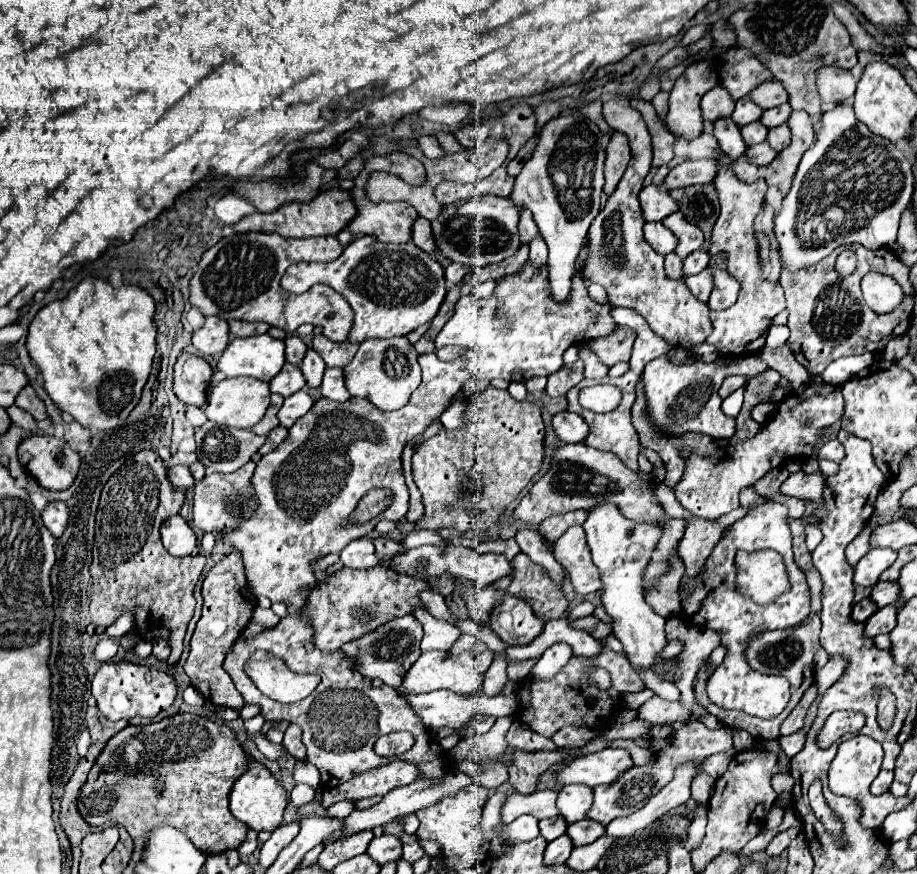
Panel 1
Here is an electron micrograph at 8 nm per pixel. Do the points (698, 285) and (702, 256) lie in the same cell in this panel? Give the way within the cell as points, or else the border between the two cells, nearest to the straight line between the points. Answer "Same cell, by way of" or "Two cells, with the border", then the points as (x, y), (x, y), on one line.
Two cells, with the border (684, 277), (698, 275), (699, 273), (701, 273), (701, 271), (704, 271), (708, 266), (710, 266)

